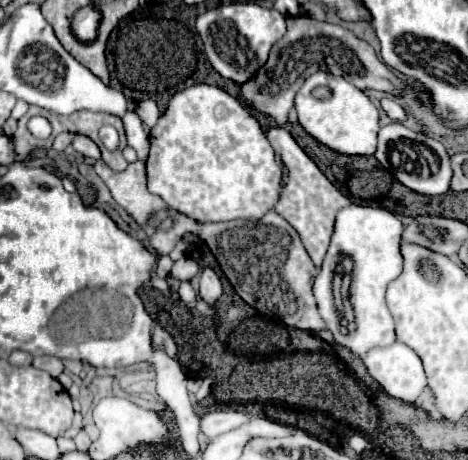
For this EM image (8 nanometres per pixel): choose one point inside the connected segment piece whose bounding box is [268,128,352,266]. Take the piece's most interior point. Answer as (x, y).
(309, 201)

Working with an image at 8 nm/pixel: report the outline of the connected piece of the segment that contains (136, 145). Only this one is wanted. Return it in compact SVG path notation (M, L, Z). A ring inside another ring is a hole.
M126 112L122 116L122 122L124 122L124 130L126 130L126 138L128 138L128 146L132 146L138 154L140 160L146 160L148 156L148 130L144 128L142 120L138 118L136 112Z

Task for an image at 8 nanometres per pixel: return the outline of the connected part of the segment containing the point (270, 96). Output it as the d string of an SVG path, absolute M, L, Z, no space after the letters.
M310 16L288 18L286 24L288 24L288 32L272 46L270 58L264 64L264 68L260 68L250 82L240 86L242 88L240 94L246 98L246 104L270 114L278 122L278 126L288 122L288 114L294 106L294 98L302 82L318 70L344 76L360 90L372 88L372 90L398 94L398 90L404 86L404 82L398 80L392 74L392 70L378 60L374 48L364 40L358 40L350 30L338 24L314 20Z

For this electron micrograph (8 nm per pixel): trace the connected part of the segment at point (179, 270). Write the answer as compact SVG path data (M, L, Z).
M180 258L180 260L174 262L170 276L178 278L182 282L190 282L194 276L198 276L198 270L200 270L200 266L198 266L196 260L192 260L192 258Z

